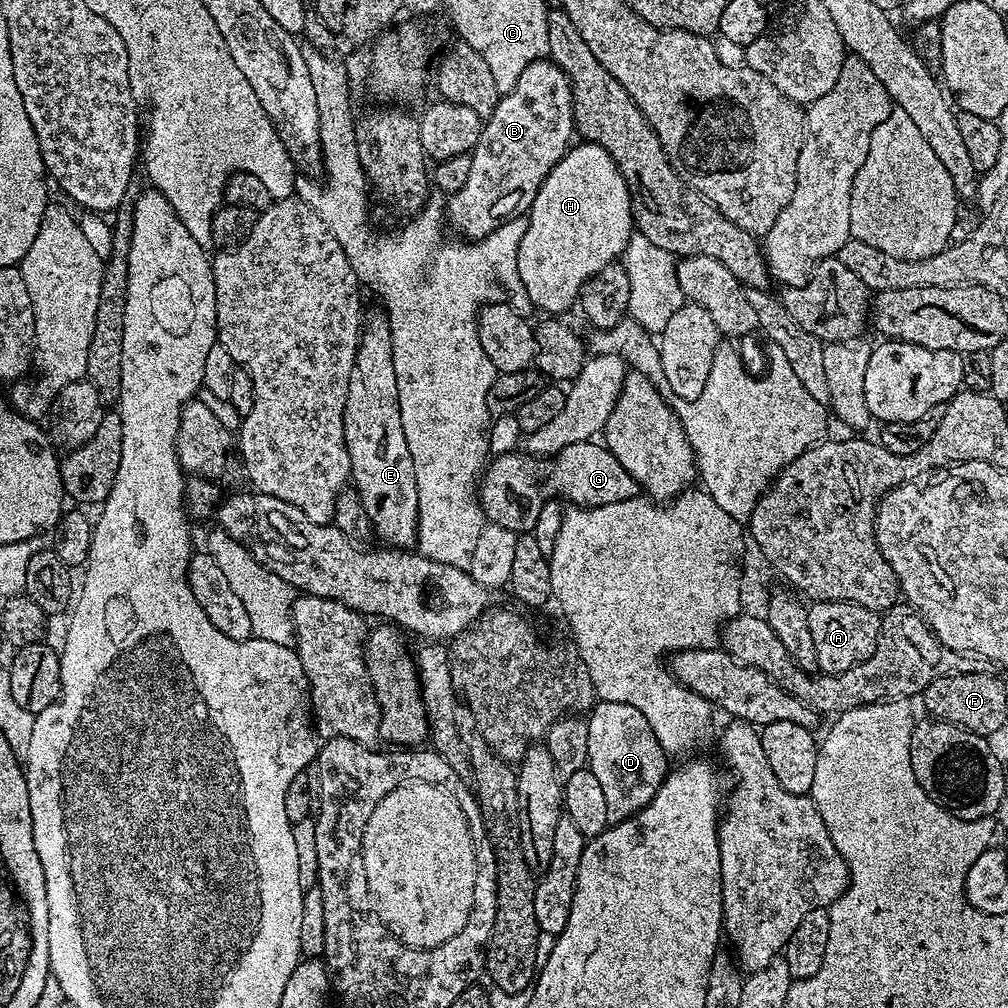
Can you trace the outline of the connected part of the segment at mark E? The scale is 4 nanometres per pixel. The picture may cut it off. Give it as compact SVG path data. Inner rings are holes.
M383 311L367 313L362 324L360 345L354 358L354 370L350 370L350 386L344 407L344 441L350 454L351 483L366 506L366 514L372 523L373 533L381 536L385 545L396 550L408 550L416 544L418 522L418 482L414 478L414 458L410 458L410 446L406 446L406 434L402 430L402 414L398 402L398 378L394 378L392 357L392 331Z

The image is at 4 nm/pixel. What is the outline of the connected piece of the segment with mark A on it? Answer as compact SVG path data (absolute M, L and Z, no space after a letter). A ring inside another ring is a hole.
M821 600L807 609L811 637L821 673L841 676L868 660L874 654L880 637L881 617L873 609L863 608L845 600Z

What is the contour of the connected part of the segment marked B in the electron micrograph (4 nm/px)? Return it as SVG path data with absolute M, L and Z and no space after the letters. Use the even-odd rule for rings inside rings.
M551 59L530 62L518 75L514 88L501 95L493 112L483 121L478 142L470 153L472 161L466 186L447 197L447 227L452 227L460 235L457 237L465 241L479 242L499 228L503 221L527 213L543 180L573 143L572 136L572 87L566 74Z

